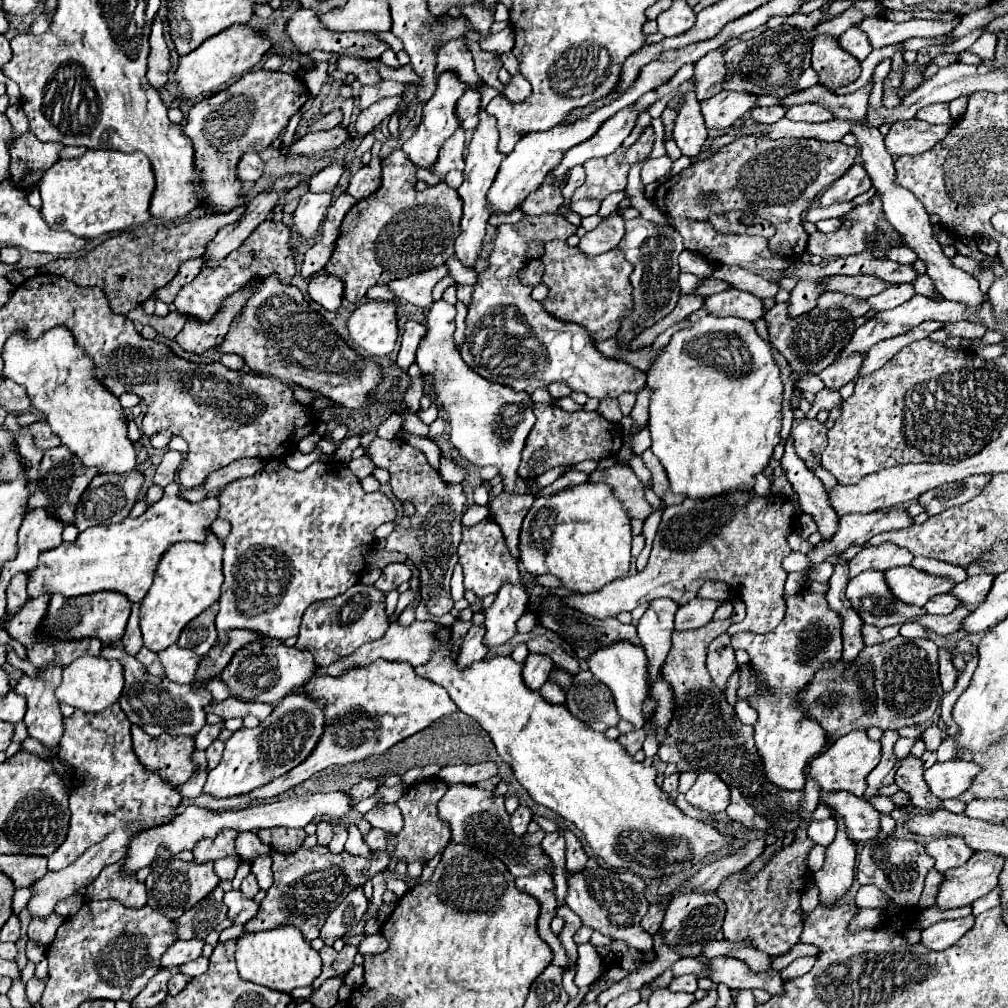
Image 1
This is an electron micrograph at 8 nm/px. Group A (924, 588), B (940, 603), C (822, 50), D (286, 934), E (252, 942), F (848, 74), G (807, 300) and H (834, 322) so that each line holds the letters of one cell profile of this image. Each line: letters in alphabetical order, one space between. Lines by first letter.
A
B
C F
D E
G
H

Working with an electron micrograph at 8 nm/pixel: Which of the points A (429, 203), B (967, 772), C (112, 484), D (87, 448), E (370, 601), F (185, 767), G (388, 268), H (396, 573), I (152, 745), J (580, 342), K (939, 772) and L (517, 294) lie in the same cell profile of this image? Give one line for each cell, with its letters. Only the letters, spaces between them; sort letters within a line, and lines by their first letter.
A G
B K
C
D
E
F I
H
J L

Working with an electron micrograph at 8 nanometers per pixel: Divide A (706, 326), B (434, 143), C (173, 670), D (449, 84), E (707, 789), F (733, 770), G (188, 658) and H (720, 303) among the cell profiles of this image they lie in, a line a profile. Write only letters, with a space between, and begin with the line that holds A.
A
B D
C G
E
F
H

